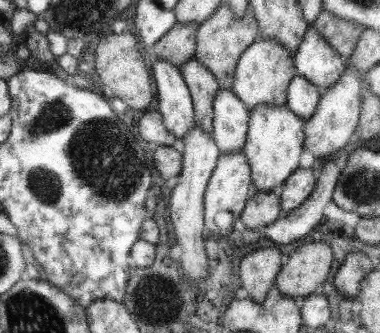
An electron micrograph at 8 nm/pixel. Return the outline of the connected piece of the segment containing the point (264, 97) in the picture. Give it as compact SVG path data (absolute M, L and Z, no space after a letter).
M259 35L239 57L231 89L238 94L239 100L246 105L248 110L259 107L261 104L284 106L287 87L296 74L297 69L291 52L283 48L279 40L269 40Z

